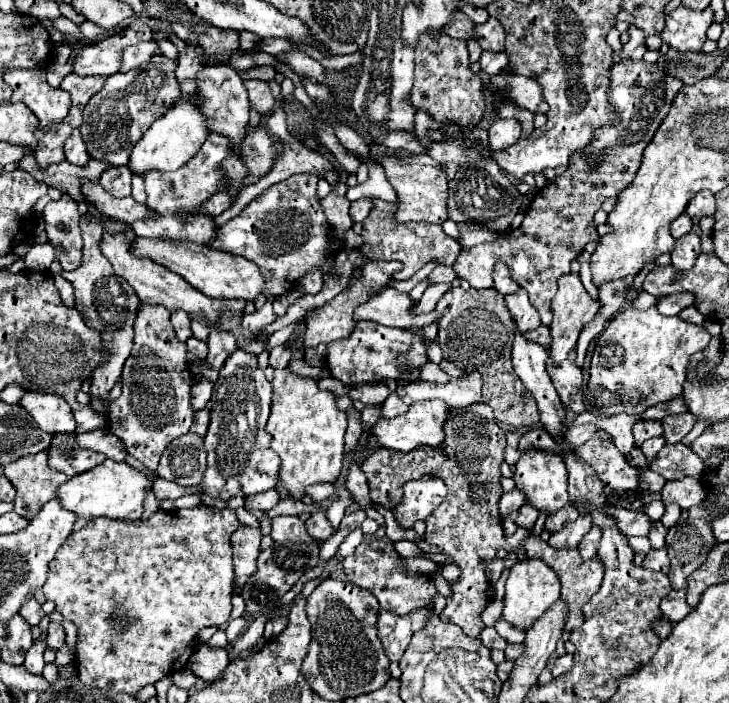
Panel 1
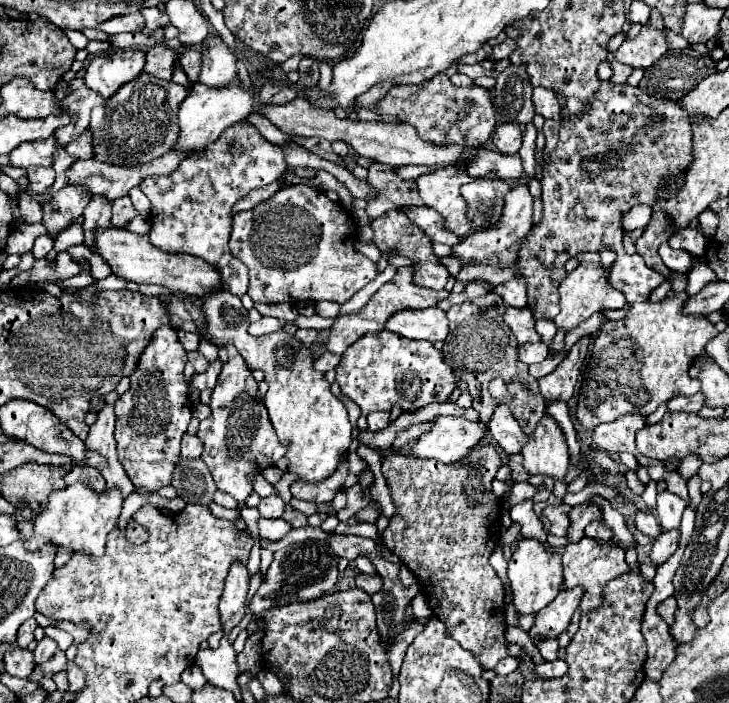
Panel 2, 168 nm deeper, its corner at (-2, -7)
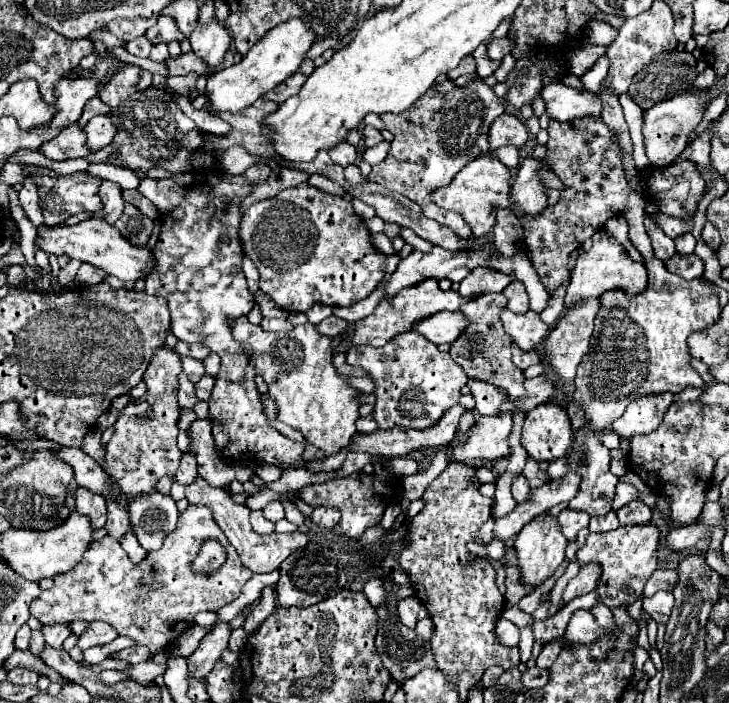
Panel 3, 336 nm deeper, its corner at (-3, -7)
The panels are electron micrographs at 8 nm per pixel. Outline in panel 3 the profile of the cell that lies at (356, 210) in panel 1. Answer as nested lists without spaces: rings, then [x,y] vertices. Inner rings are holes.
[[[472,81],[466,87],[455,89],[454,93],[441,94],[445,98],[443,107],[430,107],[430,99],[426,93],[424,97],[420,97],[420,101],[416,101],[416,105],[412,105],[412,109],[398,115],[398,125],[396,125],[396,115],[392,113],[380,115],[380,119],[384,121],[384,127],[390,133],[394,133],[394,141],[390,143],[392,147],[388,157],[382,163],[372,167],[372,173],[368,179],[416,201],[424,209],[426,217],[450,227],[458,237],[468,239],[470,227],[464,223],[464,219],[454,211],[440,209],[428,197],[428,193],[432,189],[448,185],[452,177],[468,161],[488,151],[490,125],[496,117],[504,113],[504,107],[502,107],[502,101],[496,97],[496,93],[482,81]]]

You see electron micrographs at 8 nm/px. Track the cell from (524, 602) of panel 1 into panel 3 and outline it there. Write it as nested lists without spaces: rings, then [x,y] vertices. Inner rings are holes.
[[[544,513],[544,515],[534,517],[534,521],[530,521],[528,525],[524,525],[524,529],[514,539],[514,549],[516,549],[516,557],[518,557],[522,585],[536,589],[548,577],[552,577],[556,573],[556,569],[560,567],[560,563],[564,561],[566,543],[568,543],[568,539],[562,535],[556,517],[550,517]]]

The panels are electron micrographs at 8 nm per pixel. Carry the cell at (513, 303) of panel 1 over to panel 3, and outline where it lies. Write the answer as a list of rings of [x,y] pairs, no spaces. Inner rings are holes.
[[[504,309],[500,315],[506,333],[512,337],[512,341],[522,349],[522,351],[530,351],[534,349],[538,343],[544,341],[544,337],[548,335],[548,325],[540,319],[538,313],[522,313],[516,315],[510,309]]]

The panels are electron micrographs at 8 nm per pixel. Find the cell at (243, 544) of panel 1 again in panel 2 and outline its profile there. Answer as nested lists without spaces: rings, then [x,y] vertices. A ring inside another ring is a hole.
[[[233,565],[227,579],[225,591],[219,603],[219,617],[223,625],[223,633],[229,635],[231,629],[243,619],[245,615],[245,595],[249,591],[249,577],[245,565]]]

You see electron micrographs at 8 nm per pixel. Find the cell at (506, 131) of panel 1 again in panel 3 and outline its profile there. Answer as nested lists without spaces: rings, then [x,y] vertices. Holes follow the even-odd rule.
[[[504,113],[492,123],[488,139],[490,149],[498,149],[502,145],[514,145],[520,149],[528,141],[528,127],[518,117]]]

